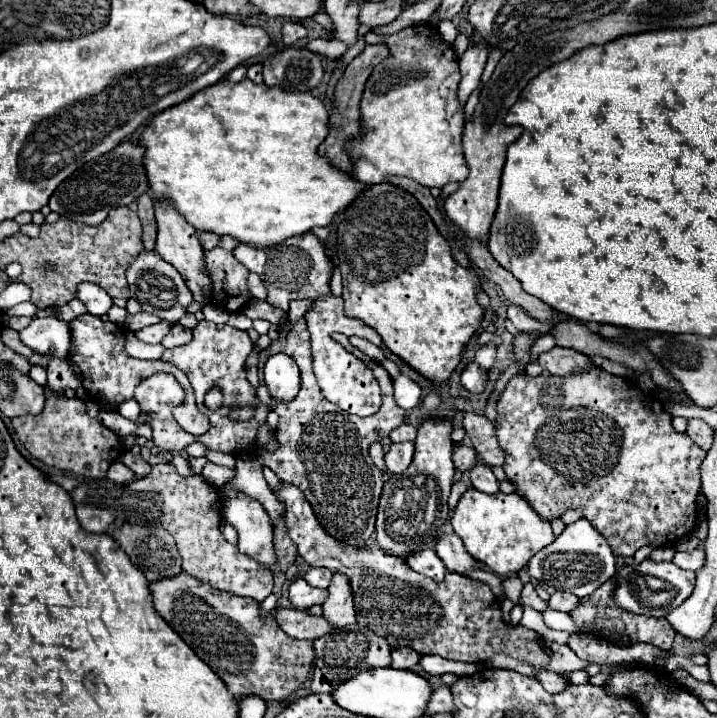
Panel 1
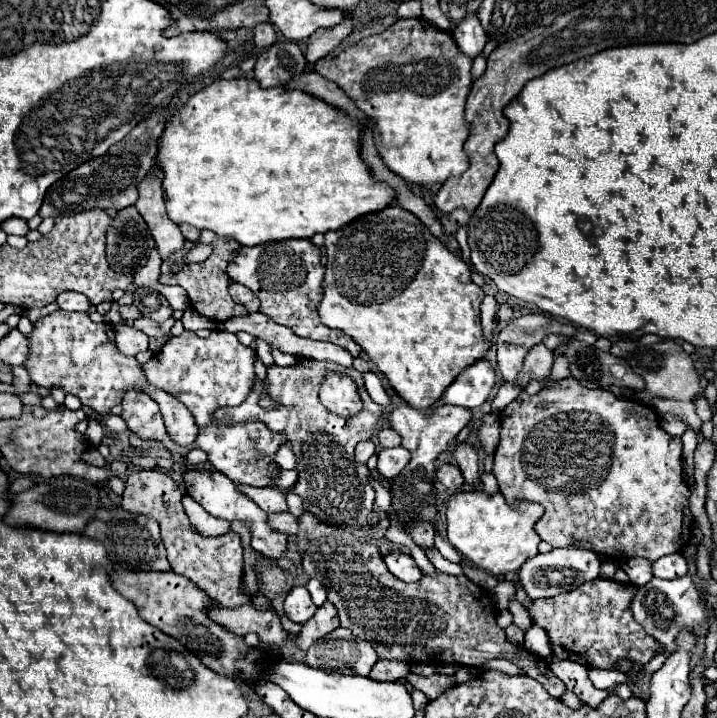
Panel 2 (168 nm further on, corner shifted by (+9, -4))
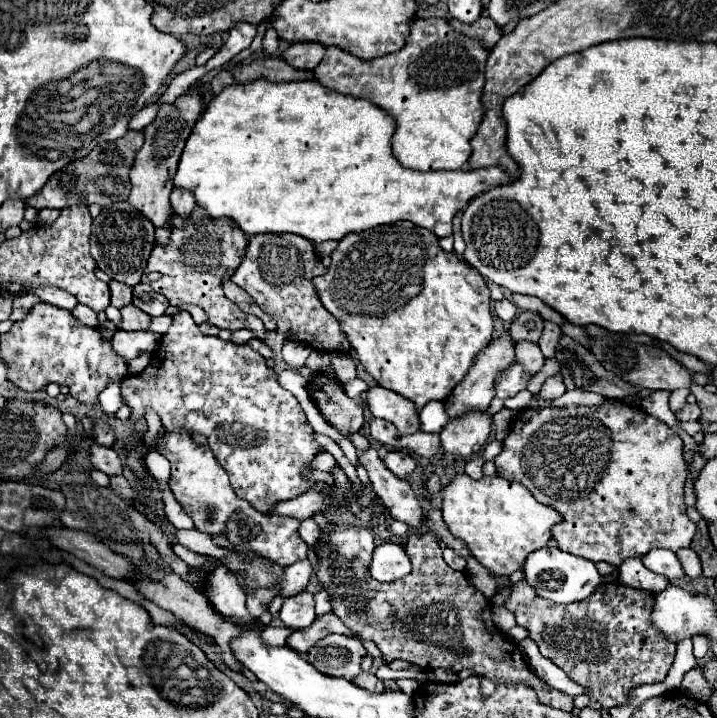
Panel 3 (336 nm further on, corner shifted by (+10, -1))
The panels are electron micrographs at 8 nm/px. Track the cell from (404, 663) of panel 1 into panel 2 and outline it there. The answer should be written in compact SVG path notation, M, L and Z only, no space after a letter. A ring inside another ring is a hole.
M377 661L369 673L373 681L399 681L409 673L409 665L401 661Z

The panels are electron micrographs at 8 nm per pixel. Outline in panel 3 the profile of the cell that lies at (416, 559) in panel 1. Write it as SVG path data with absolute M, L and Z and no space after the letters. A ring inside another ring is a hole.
M384 542L374 550L374 556L370 562L372 578L376 578L380 582L392 582L392 580L408 576L410 572L412 572L410 558L406 556L406 552L400 544Z

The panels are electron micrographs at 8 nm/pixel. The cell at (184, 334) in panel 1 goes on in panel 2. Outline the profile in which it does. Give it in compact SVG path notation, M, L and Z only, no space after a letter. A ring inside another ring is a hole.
M139 317L139 319L129 319L129 321L123 321L125 325L129 327L135 327L135 329L141 329L145 335L149 337L165 337L173 325L173 317L165 323L157 323L157 321L151 321L151 319L145 319L145 317Z

